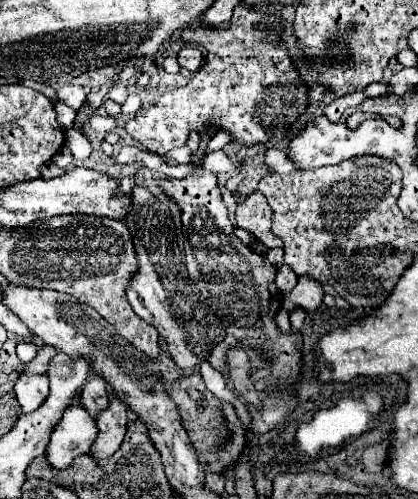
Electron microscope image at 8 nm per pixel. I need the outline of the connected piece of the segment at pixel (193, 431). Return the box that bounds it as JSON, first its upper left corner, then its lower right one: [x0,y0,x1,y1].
[166,373,246,473]

